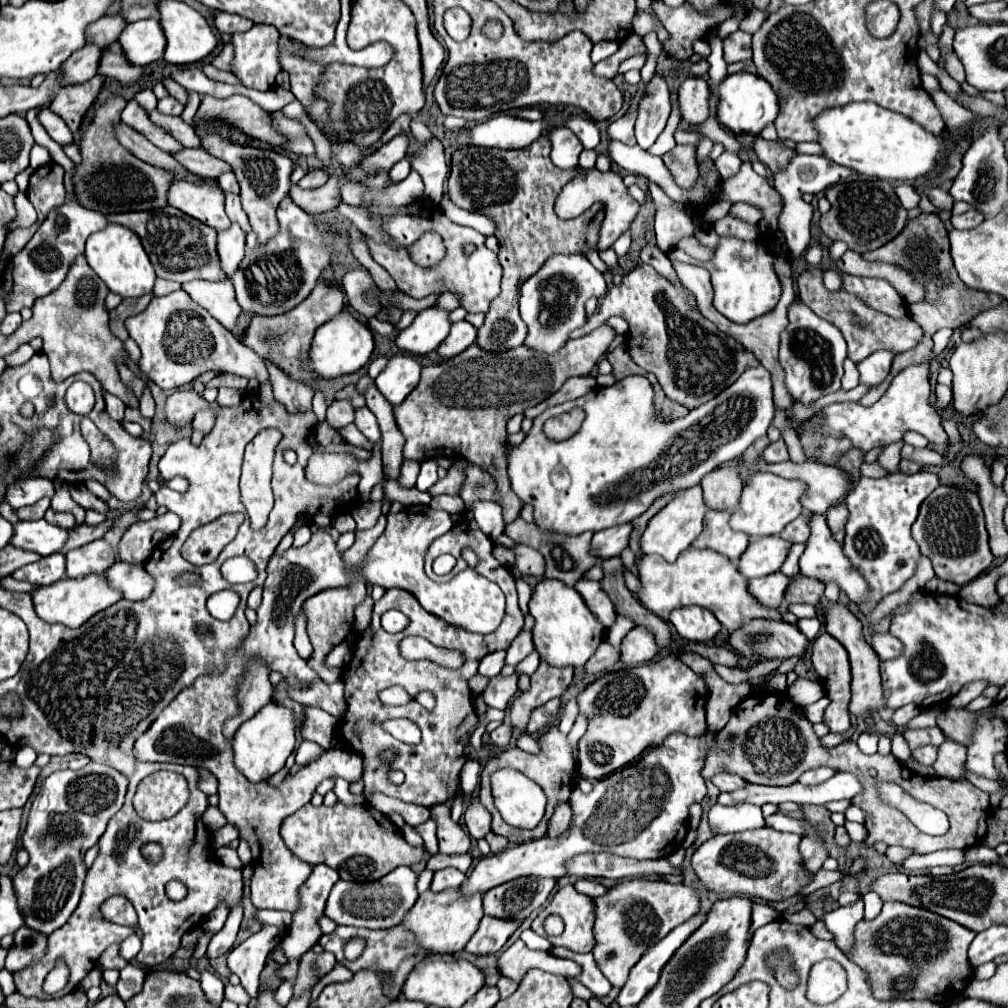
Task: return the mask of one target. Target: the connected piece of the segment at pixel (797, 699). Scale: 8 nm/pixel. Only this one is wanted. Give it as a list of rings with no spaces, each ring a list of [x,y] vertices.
[[[798,677],[792,685],[788,685],[788,697],[794,703],[800,703],[800,707],[806,707],[818,699],[824,697],[824,689],[818,681],[810,681],[804,677]]]

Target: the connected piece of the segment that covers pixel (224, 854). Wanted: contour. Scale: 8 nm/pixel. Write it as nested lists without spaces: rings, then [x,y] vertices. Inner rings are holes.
[[[230,847],[216,849],[216,859],[220,859],[220,863],[230,865],[230,867],[242,867],[242,863],[240,863],[240,859],[236,855],[236,849],[230,849]]]

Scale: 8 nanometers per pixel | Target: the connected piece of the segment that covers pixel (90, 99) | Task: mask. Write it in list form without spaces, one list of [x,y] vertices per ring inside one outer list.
[[[96,75],[86,83],[60,87],[60,91],[56,93],[56,99],[50,103],[50,109],[66,121],[70,131],[78,131],[84,113],[98,97],[102,83],[104,83],[104,77]]]

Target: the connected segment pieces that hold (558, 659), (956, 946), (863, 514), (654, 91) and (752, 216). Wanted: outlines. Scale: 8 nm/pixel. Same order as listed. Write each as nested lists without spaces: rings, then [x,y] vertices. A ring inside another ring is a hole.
[[[542,579],[536,585],[530,599],[530,613],[536,619],[532,629],[534,647],[540,653],[540,659],[556,667],[584,667],[604,641],[604,625],[588,609],[584,597],[574,587],[568,587],[556,579]]]
[[[886,901],[876,919],[856,925],[856,943],[848,959],[868,971],[876,999],[928,999],[944,1005],[954,995],[962,995],[974,977],[968,961],[968,945],[974,937],[974,931],[928,909]]]
[[[918,471],[914,475],[890,473],[882,479],[862,477],[844,499],[850,511],[850,519],[846,523],[846,537],[842,547],[852,561],[852,567],[862,571],[864,579],[868,581],[874,601],[880,601],[888,593],[898,591],[914,575],[920,551],[910,535],[910,525],[916,521],[920,503],[938,485],[938,477],[926,471]]]
[[[654,75],[648,83],[648,95],[640,101],[636,139],[642,149],[648,149],[656,137],[662,133],[666,119],[670,115],[670,89],[664,77]]]
[[[734,203],[730,211],[732,211],[732,215],[740,215],[740,219],[744,219],[748,223],[754,223],[754,225],[764,217],[764,213],[750,203]]]

